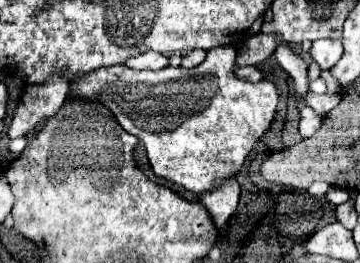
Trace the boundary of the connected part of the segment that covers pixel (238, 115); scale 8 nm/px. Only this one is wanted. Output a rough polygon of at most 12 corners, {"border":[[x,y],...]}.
{"border":[[100,67],[68,99],[108,107],[164,177],[200,195],[240,171],[278,89],[194,69]]}

